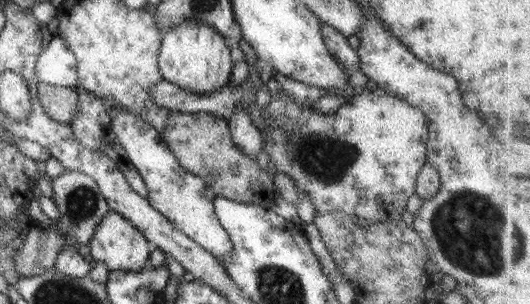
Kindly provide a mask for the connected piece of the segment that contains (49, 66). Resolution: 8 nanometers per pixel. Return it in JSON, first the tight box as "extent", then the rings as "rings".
{"extent":[35,36,77,89],"rings":[[[54,36],[40,53],[35,65],[35,74],[39,82],[49,86],[77,89],[76,64],[77,59],[68,48],[66,41],[59,36]]]}

